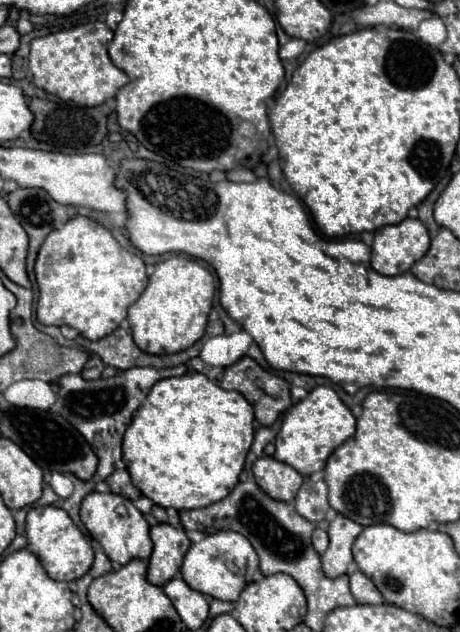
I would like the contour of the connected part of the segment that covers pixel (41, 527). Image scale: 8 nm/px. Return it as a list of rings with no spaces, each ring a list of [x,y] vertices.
[[[56,506],[30,508],[26,516],[26,538],[28,538],[26,548],[38,556],[44,570],[54,580],[64,580],[64,582],[78,580],[92,566],[92,560],[94,560],[92,546],[86,542],[80,528],[70,520],[70,516],[62,508],[56,508]]]

